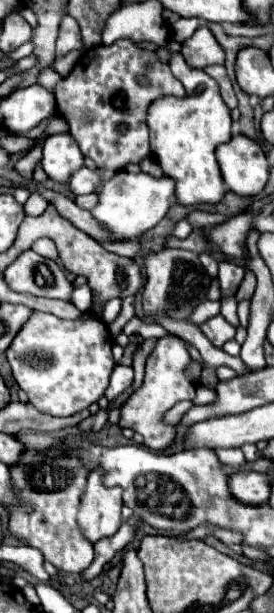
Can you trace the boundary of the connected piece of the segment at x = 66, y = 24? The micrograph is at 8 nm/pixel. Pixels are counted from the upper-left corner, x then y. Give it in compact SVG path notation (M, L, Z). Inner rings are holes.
M65 16L61 20L61 26L59 26L59 38L57 38L55 56L61 58L71 50L83 50L83 42L81 42L81 32L79 32L77 22L71 16Z

